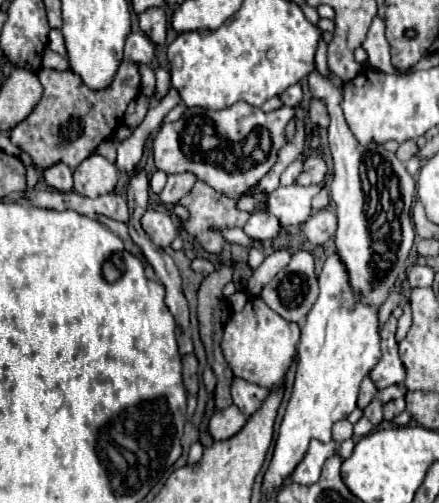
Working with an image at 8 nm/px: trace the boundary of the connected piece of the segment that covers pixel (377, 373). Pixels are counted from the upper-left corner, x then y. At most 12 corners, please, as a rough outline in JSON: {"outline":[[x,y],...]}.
{"outline":[[396,318],[380,330],[382,358],[370,378],[378,388],[406,378],[398,356]]}

